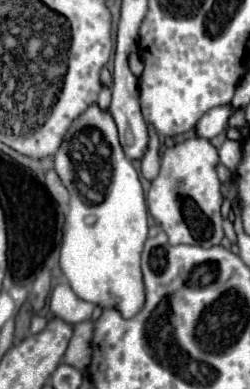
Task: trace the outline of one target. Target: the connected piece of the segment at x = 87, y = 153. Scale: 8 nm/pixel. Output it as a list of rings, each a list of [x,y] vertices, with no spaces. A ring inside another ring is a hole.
[[[91,104],[71,124],[67,138],[55,154],[55,172],[71,194],[59,260],[65,278],[75,294],[85,302],[91,302],[103,310],[117,310],[125,320],[133,318],[145,304],[145,284],[139,258],[147,240],[147,206],[137,170],[119,146],[115,122],[109,112],[101,112],[97,104]]]

